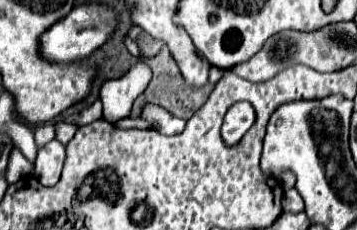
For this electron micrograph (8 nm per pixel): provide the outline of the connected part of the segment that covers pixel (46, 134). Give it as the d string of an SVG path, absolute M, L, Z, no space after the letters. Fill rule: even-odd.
M46 123L46 125L38 127L38 129L34 131L34 135L36 135L36 145L38 145L38 147L46 145L46 143L54 139L54 127L52 127L52 123Z

